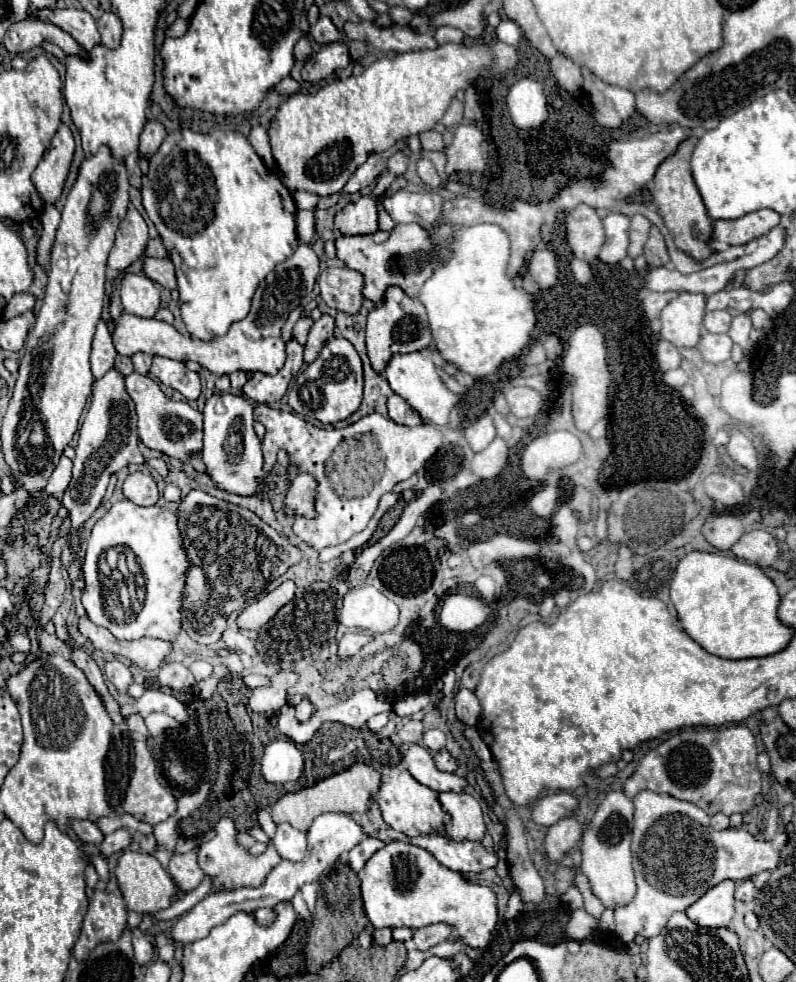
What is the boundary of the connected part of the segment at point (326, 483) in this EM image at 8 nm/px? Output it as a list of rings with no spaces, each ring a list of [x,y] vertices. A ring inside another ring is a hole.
[[[259,404],[255,408],[255,420],[259,420],[265,426],[265,438],[263,438],[263,458],[265,458],[265,470],[271,470],[275,466],[275,456],[279,450],[285,450],[291,456],[291,464],[297,466],[299,474],[313,474],[319,482],[317,486],[317,518],[297,518],[293,524],[293,532],[305,540],[311,548],[321,550],[325,546],[337,546],[347,542],[351,536],[359,534],[361,530],[367,528],[371,516],[377,510],[377,502],[385,492],[391,492],[393,486],[401,480],[407,480],[415,472],[419,472],[427,460],[441,448],[445,446],[445,436],[441,430],[433,424],[419,424],[413,428],[399,426],[389,418],[383,418],[381,414],[369,414],[361,418],[359,422],[341,428],[341,430],[325,430],[317,428],[311,422],[303,420],[301,416],[293,412],[283,412],[277,408],[269,408],[267,404]]]

